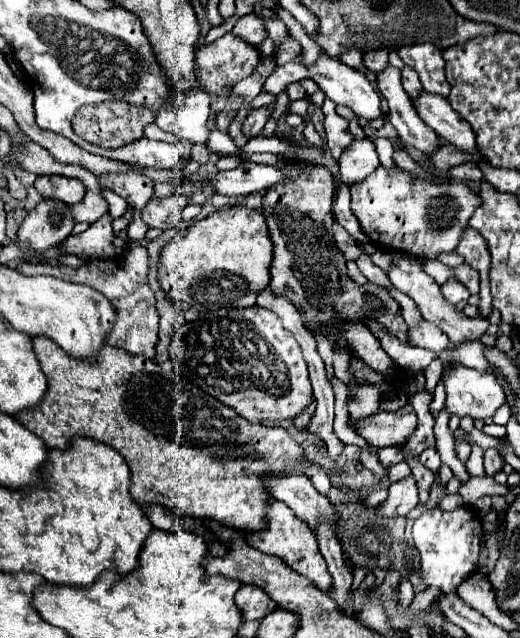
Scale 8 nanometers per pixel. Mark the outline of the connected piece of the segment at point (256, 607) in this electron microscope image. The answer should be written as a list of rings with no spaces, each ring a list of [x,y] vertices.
[[[243,584],[239,588],[239,592],[235,594],[235,604],[243,612],[245,620],[261,620],[271,614],[271,610],[275,610],[275,602],[271,602],[271,598],[263,594],[263,590],[251,584]]]

